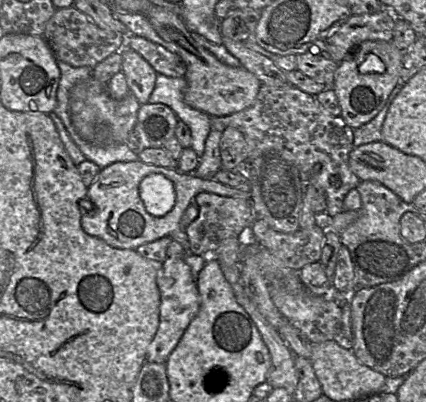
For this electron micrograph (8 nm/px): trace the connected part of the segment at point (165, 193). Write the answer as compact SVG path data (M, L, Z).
M150 174L139 184L139 197L149 214L161 217L167 214L175 202L173 184L162 174Z

